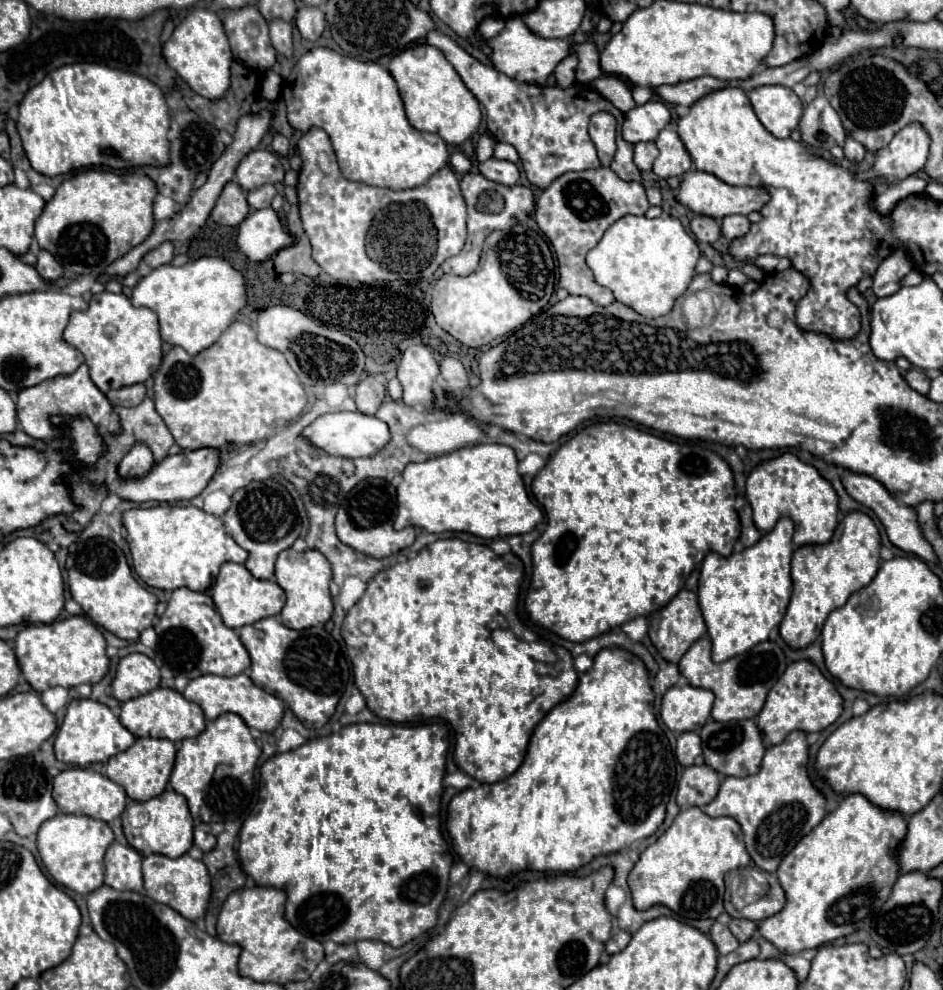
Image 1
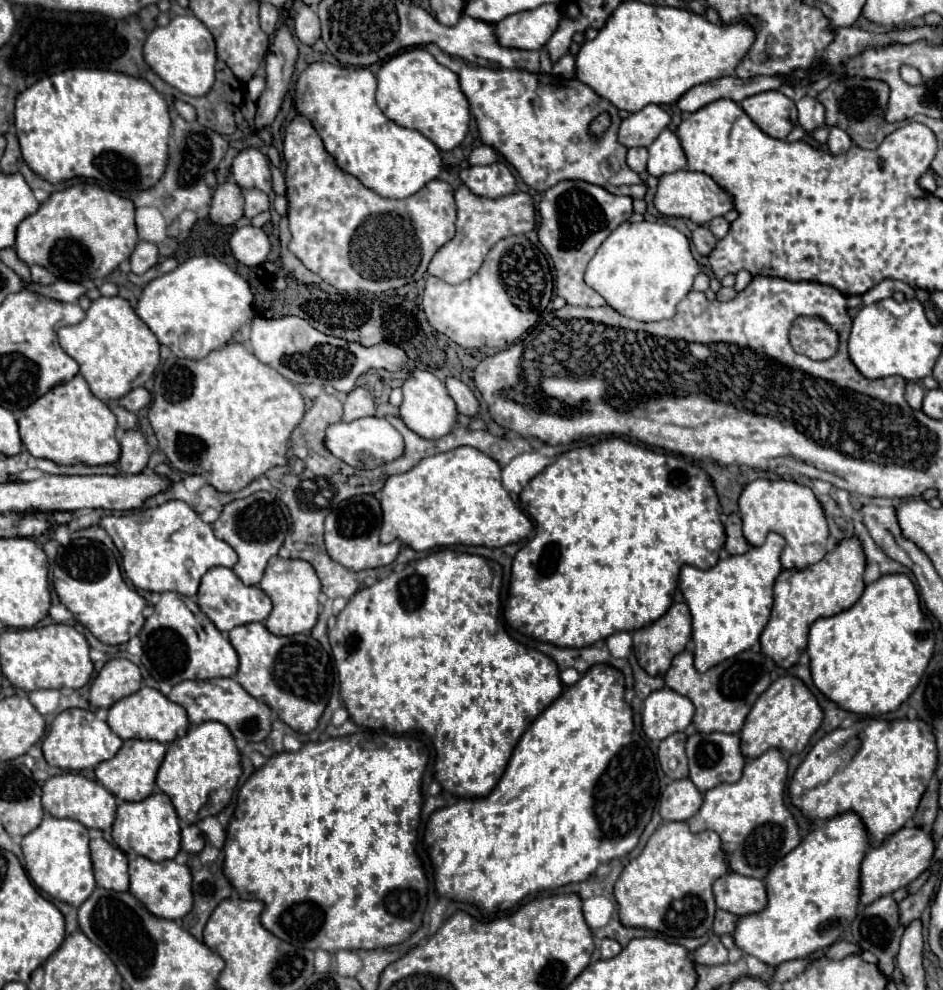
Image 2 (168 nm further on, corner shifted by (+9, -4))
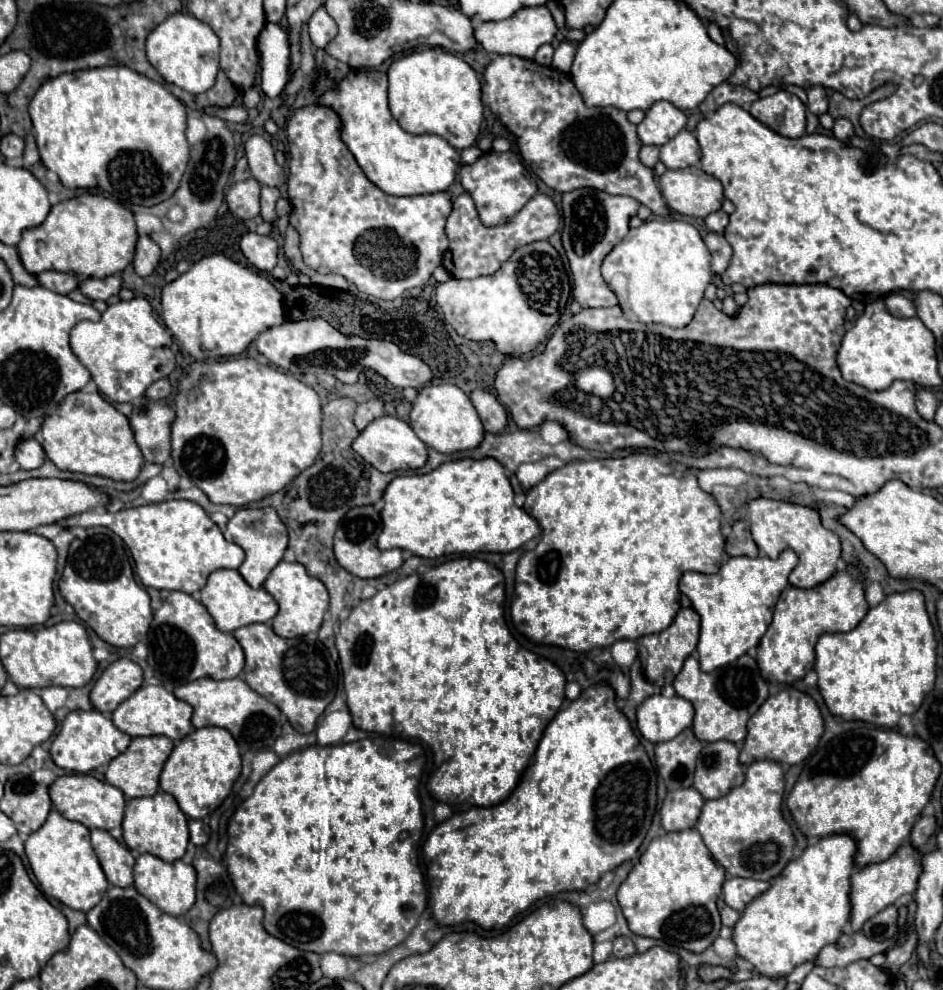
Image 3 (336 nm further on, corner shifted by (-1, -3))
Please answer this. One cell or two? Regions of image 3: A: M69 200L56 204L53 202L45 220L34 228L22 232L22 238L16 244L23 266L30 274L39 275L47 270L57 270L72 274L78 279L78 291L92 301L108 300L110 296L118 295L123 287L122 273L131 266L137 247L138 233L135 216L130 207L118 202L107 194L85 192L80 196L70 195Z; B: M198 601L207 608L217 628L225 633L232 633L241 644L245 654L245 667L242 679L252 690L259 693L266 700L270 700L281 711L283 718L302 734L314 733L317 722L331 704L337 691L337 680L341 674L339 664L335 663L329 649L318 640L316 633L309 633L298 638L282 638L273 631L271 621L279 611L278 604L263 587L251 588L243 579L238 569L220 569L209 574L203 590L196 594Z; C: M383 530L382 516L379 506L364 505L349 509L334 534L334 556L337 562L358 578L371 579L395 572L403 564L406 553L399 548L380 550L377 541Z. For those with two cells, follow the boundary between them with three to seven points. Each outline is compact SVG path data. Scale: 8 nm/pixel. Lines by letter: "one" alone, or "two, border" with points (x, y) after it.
A: two, border (121, 273), (118, 272), (104, 277), (86, 277), (79, 280)
B: two, border (270, 623), (248, 623), (237, 627), (231, 632)
C: one

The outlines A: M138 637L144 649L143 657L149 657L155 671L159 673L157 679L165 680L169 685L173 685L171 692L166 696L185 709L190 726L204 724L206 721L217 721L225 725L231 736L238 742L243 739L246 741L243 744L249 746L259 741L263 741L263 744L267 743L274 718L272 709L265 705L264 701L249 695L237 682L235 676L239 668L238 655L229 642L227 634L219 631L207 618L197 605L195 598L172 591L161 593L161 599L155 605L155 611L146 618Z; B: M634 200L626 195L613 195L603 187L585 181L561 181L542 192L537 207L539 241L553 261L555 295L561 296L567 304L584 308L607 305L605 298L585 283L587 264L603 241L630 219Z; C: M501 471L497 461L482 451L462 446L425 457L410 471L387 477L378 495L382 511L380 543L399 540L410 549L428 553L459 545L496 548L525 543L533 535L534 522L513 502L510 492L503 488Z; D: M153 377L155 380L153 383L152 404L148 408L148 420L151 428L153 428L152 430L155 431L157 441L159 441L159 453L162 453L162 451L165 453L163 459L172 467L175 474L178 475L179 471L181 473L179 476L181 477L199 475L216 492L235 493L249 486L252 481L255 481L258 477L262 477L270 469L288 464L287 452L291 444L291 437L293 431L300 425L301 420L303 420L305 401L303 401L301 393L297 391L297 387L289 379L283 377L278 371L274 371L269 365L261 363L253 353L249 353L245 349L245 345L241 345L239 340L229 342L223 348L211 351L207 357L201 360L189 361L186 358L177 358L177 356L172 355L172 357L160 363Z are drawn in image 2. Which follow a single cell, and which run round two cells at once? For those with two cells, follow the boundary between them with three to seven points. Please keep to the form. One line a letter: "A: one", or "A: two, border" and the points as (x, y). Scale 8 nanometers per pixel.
A: two, border (234, 677), (192, 678), (183, 680), (173, 686)
B: one
C: one
D: one

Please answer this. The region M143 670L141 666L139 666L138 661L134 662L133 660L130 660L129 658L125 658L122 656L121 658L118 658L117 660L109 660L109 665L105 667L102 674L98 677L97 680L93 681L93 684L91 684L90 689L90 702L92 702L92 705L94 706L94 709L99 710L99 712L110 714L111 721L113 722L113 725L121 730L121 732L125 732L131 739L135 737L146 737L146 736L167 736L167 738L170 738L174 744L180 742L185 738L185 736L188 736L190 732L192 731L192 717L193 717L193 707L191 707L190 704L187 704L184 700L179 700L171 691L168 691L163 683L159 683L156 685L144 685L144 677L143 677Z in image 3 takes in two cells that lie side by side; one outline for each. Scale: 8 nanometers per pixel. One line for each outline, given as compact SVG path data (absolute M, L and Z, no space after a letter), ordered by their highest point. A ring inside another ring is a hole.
M124 656L109 660L109 665L91 684L90 702L94 709L106 714L114 712L121 702L144 685L143 676L138 661Z
M163 683L141 685L141 688L121 702L110 714L113 725L125 732L131 739L146 736L167 736L174 744L180 742L192 731L193 707L184 700L179 700Z

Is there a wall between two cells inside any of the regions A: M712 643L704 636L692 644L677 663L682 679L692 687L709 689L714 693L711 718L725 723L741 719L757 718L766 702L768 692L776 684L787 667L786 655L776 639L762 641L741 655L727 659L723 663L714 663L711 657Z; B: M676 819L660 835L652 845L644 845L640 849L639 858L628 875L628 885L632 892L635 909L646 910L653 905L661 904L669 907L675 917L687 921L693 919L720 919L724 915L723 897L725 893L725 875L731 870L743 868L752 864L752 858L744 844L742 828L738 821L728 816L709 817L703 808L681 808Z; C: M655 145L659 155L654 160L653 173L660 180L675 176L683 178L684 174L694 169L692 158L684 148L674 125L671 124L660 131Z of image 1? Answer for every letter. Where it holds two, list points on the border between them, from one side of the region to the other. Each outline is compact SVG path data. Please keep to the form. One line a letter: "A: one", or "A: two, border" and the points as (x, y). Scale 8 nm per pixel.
A: one
B: one
C: one

